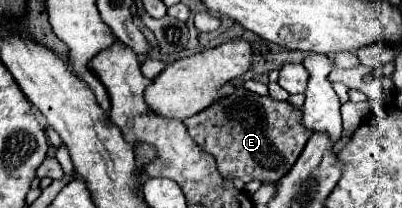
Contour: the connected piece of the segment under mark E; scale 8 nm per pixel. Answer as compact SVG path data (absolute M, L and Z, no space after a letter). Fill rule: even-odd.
M237 88L231 96L225 96L203 112L187 118L185 126L193 140L215 156L223 178L241 178L243 182L281 180L293 168L311 136L301 126L301 110L289 102L257 96L245 88Z

